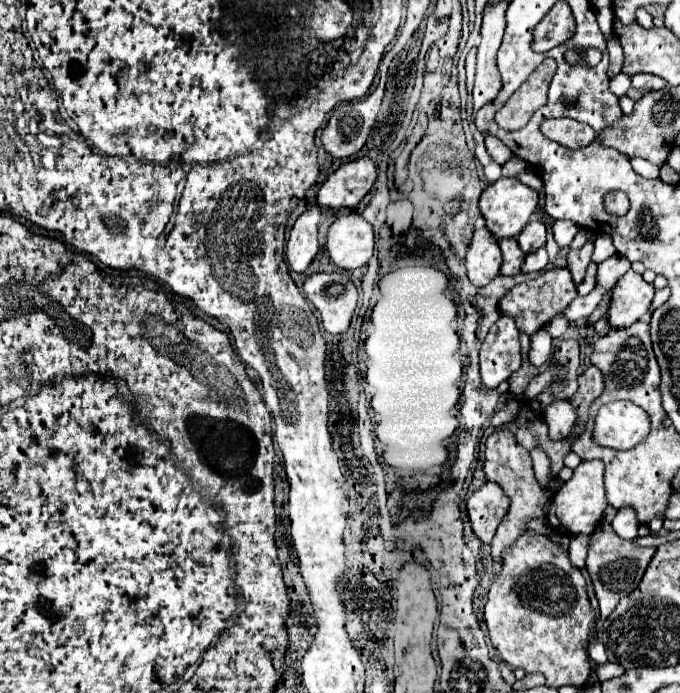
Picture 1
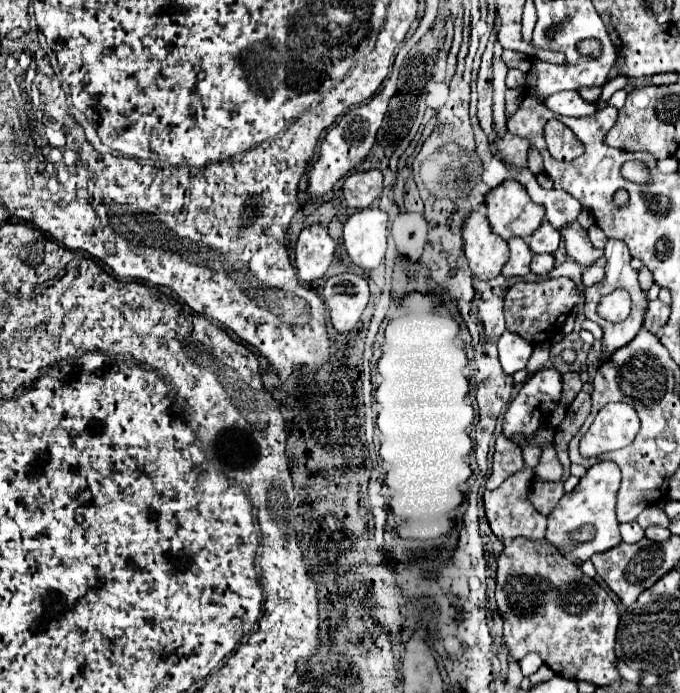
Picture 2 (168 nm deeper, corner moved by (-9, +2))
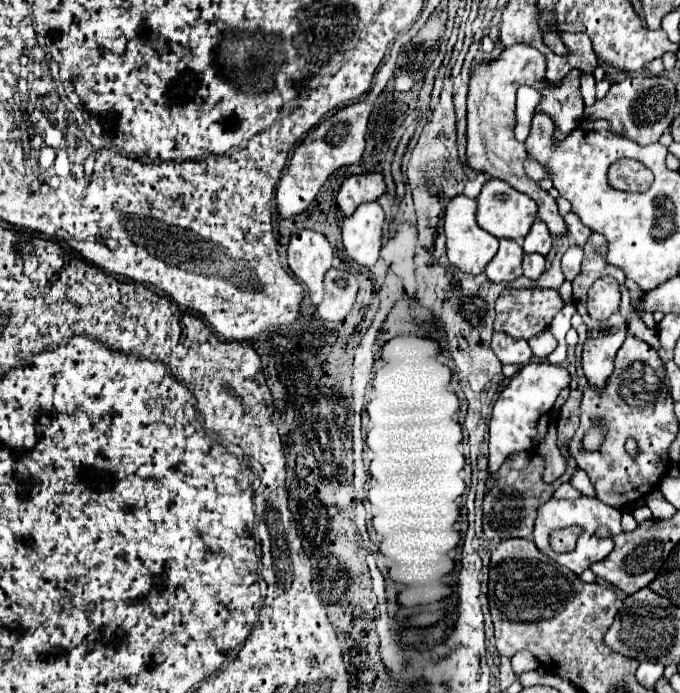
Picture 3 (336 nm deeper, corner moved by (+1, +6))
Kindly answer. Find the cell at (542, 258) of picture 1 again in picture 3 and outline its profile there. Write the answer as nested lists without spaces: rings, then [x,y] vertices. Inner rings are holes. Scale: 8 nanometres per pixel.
[[[538,253],[524,255],[522,269],[524,269],[524,275],[526,275],[528,279],[538,279],[538,277],[544,273],[544,257],[538,255]]]

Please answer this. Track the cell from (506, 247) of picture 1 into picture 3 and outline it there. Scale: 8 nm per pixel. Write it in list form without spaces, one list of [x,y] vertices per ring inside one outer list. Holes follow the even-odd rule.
[[[500,239],[500,249],[486,265],[486,277],[494,283],[508,283],[522,275],[522,247],[512,239]]]

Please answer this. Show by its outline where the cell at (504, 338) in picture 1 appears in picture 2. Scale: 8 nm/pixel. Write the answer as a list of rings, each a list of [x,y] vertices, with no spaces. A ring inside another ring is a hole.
[[[504,331],[498,339],[498,355],[500,365],[506,375],[512,375],[526,367],[530,355],[532,355],[532,343],[524,341],[524,337]]]

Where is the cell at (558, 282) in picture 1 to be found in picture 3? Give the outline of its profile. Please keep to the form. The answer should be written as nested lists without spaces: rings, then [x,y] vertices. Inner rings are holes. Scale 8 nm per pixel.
[[[506,289],[496,303],[494,331],[502,331],[514,339],[530,339],[552,323],[562,303],[562,297],[554,289]]]

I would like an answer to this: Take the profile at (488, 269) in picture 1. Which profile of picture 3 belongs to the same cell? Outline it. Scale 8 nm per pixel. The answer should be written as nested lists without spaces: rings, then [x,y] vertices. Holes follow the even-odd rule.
[[[458,195],[452,197],[444,215],[444,231],[446,231],[446,251],[448,251],[448,259],[454,267],[458,267],[464,273],[470,275],[480,275],[484,273],[484,267],[488,265],[488,261],[496,255],[498,251],[498,239],[494,239],[490,233],[486,233],[484,229],[478,227],[476,223],[476,199],[470,199],[466,195]]]

